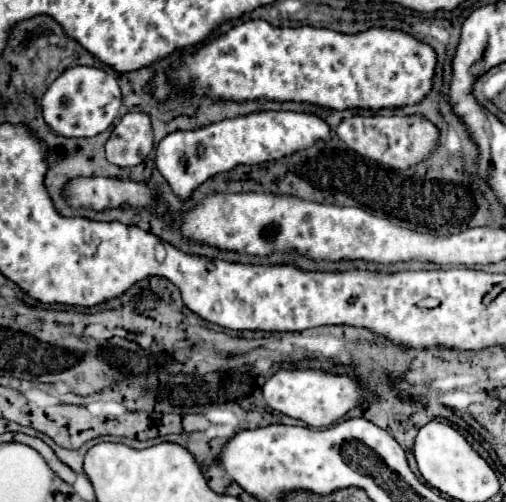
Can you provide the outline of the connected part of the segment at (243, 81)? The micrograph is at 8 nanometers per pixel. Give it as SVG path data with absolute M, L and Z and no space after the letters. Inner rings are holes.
M250 20L228 30L210 44L198 48L196 54L182 58L174 76L182 84L190 84L194 94L208 96L208 82L238 82L242 100L294 100L310 102L326 108L398 108L420 102L430 92L436 66L436 54L430 46L412 40L412 36L390 28L370 28L360 34L338 34L326 28L274 28L260 20Z

